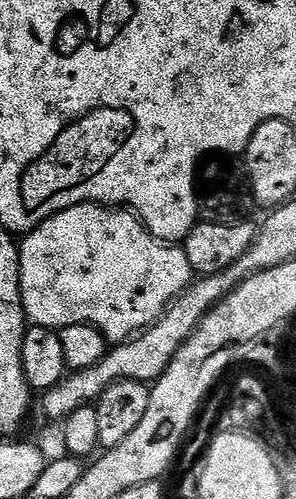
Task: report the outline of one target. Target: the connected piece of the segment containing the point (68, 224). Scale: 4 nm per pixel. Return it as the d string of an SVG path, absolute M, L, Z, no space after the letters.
M90 203L65 209L62 213L56 213L54 217L48 217L42 225L37 226L36 229L30 229L28 233L24 234L19 248L21 250L21 298L23 299L26 318L39 327L47 327L58 331L76 325L93 325L105 336L106 342L109 343L124 343L148 329L154 321L161 318L162 313L173 304L173 300L184 293L195 280L191 263L187 263L184 248L173 243L166 244L166 242L154 237L136 213L126 211L121 207Z

